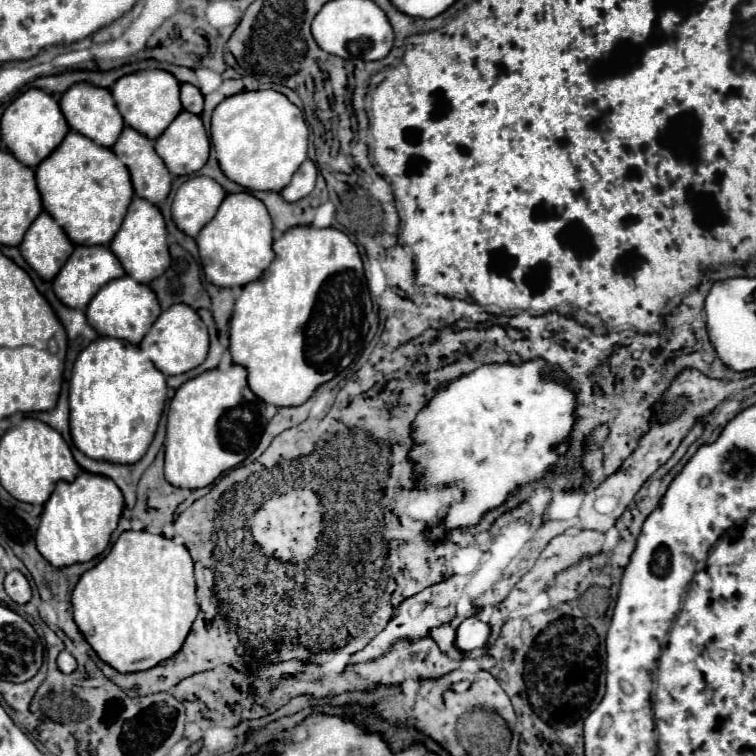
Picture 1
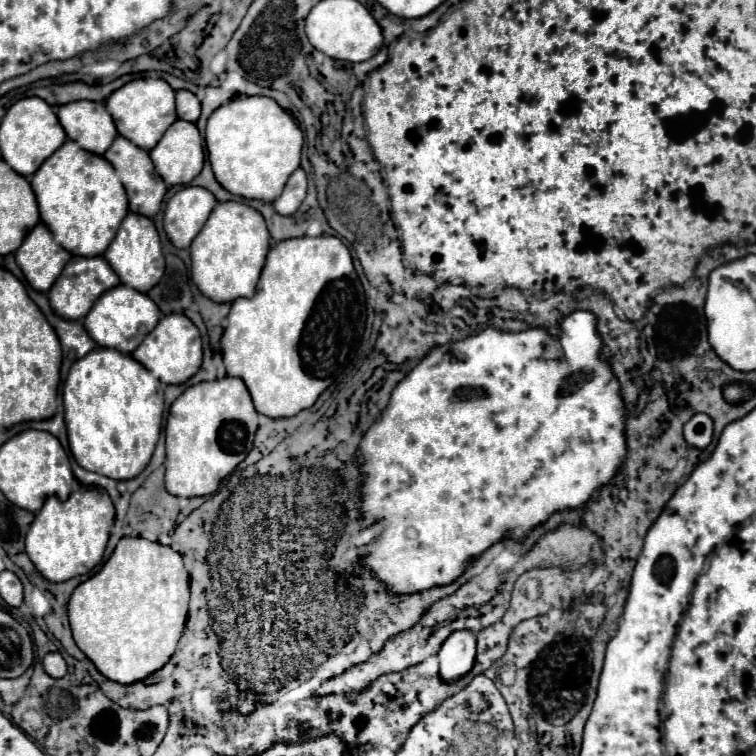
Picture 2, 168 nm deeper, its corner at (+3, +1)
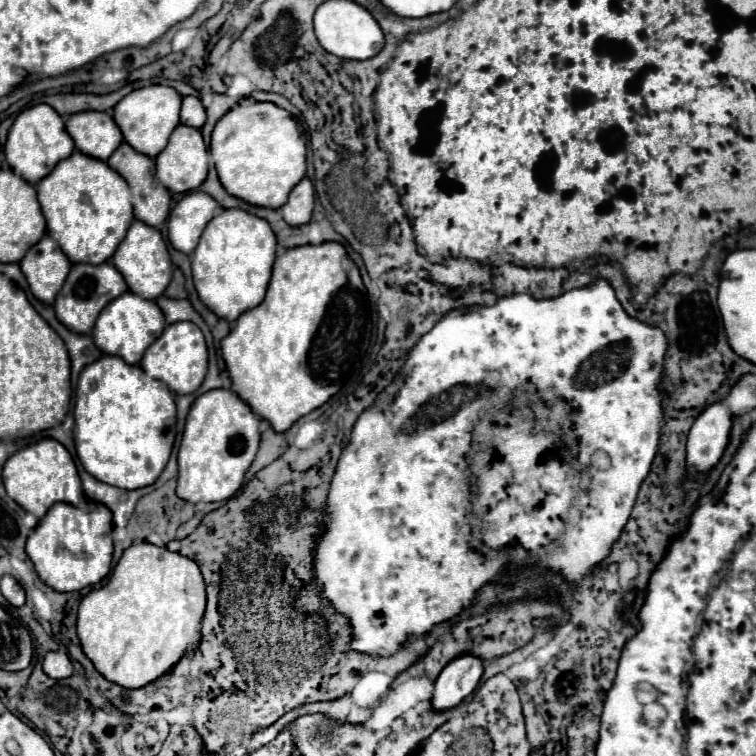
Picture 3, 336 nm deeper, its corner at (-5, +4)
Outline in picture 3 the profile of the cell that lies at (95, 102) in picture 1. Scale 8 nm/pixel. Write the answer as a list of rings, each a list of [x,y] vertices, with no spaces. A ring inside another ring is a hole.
[[[80,111],[68,117],[66,129],[76,143],[76,149],[108,161],[108,157],[122,143],[122,131],[106,111]]]

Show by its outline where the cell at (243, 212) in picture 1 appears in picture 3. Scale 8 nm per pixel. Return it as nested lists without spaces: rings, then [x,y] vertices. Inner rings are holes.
[[[222,209],[204,229],[192,253],[192,275],[200,299],[218,317],[236,321],[238,315],[262,303],[276,257],[276,235],[270,223],[244,209]]]

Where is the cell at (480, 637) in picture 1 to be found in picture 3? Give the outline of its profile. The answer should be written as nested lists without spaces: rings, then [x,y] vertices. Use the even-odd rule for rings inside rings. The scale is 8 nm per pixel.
[[[464,653],[454,657],[436,679],[436,693],[432,697],[432,707],[438,711],[456,707],[466,695],[470,695],[484,671],[482,659]]]

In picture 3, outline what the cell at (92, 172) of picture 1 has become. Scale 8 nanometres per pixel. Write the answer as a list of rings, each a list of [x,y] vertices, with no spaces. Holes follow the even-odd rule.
[[[74,151],[62,159],[52,173],[36,185],[36,191],[46,217],[46,233],[58,239],[58,245],[70,255],[72,263],[108,261],[134,221],[128,183],[106,161],[82,151]]]

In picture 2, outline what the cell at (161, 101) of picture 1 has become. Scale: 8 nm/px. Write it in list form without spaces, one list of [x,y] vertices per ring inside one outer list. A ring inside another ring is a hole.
[[[140,78],[112,92],[106,100],[106,108],[114,118],[120,136],[134,142],[136,146],[142,146],[142,150],[152,150],[158,144],[158,138],[162,138],[162,134],[176,122],[174,96],[176,92],[170,88],[168,82],[158,78]]]

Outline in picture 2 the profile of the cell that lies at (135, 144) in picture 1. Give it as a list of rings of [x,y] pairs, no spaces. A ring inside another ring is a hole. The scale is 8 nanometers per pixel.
[[[118,136],[114,140],[114,144],[110,146],[110,150],[104,154],[104,158],[114,166],[116,174],[120,176],[124,188],[126,188],[126,194],[128,194],[128,202],[130,202],[130,212],[134,214],[142,214],[146,218],[154,218],[162,206],[162,200],[164,200],[164,194],[166,194],[166,184],[164,180],[156,174],[154,170],[154,164],[148,156],[146,150],[134,146],[130,140]]]

